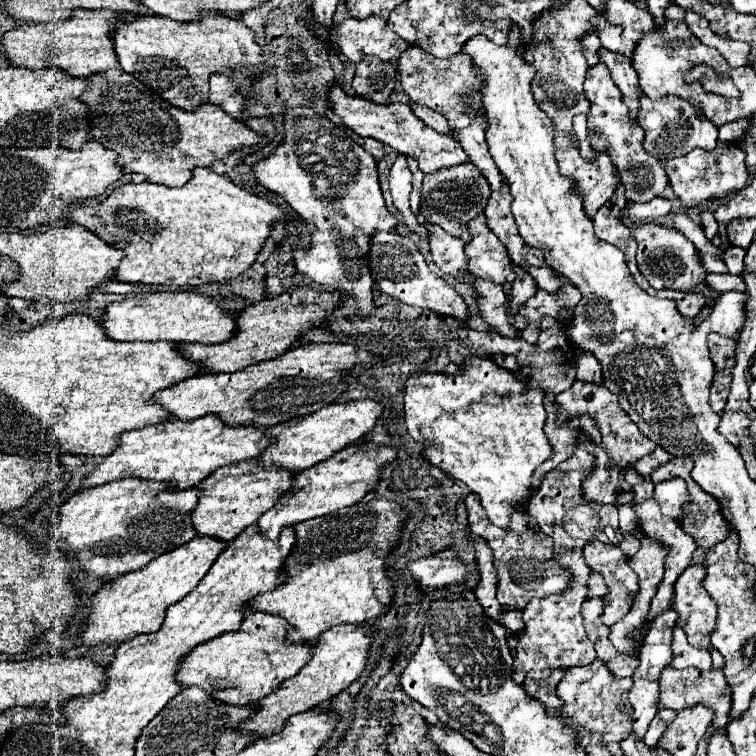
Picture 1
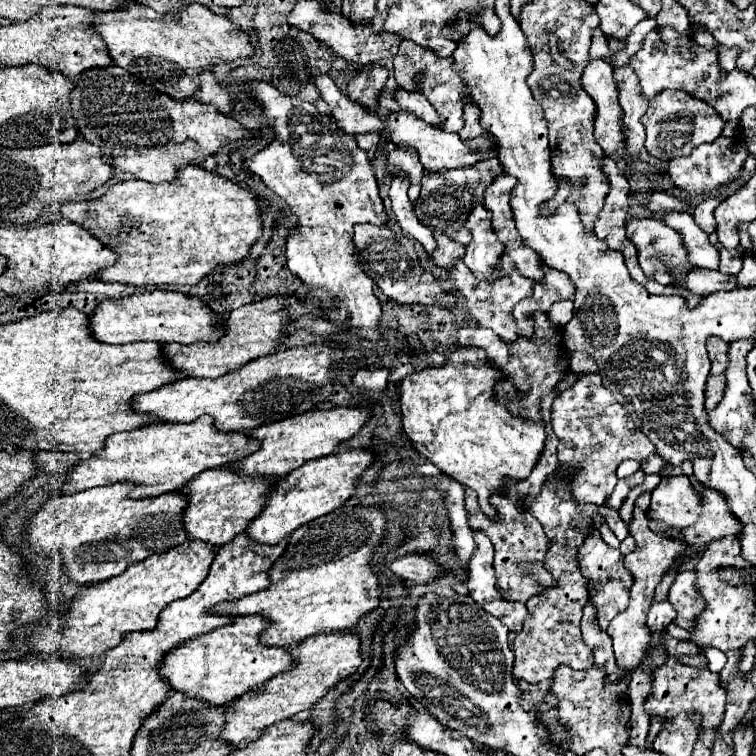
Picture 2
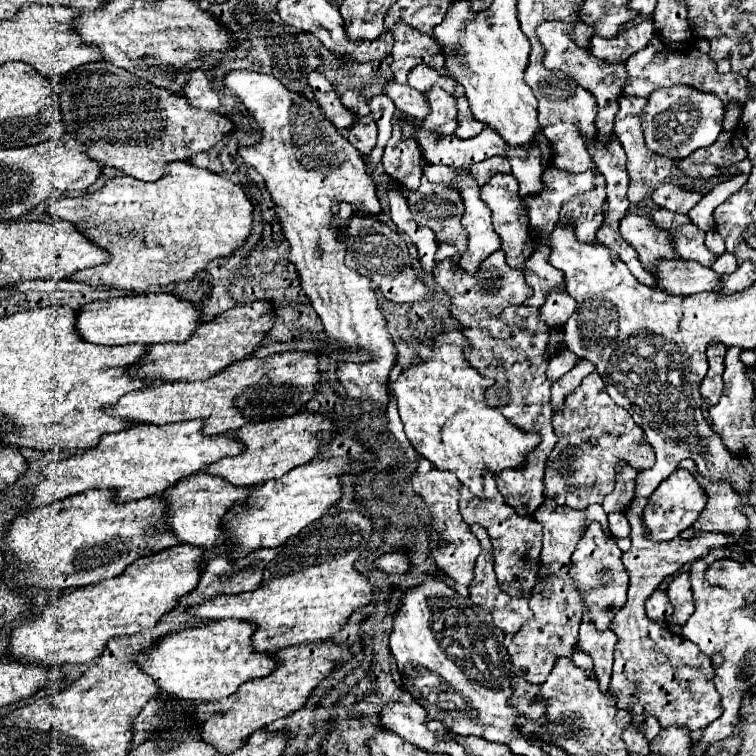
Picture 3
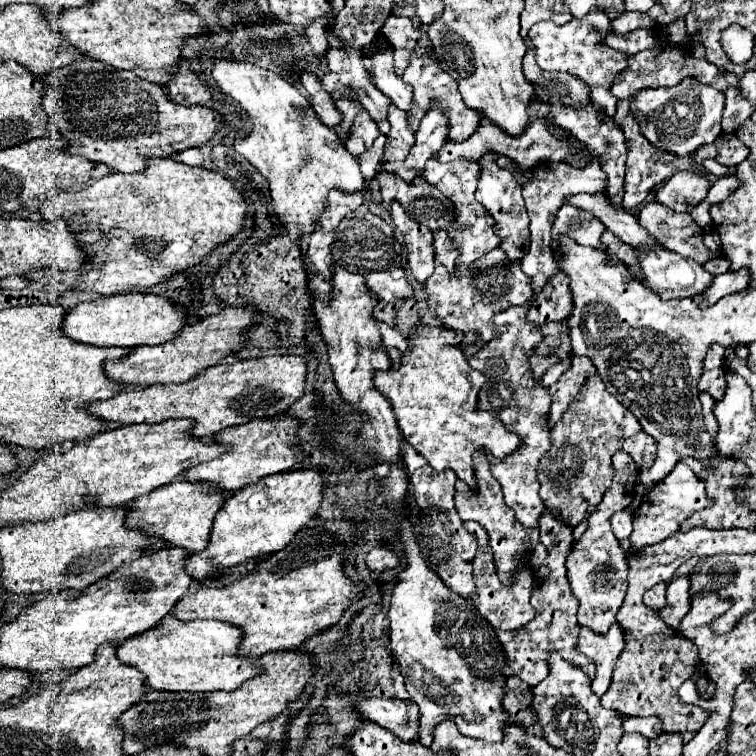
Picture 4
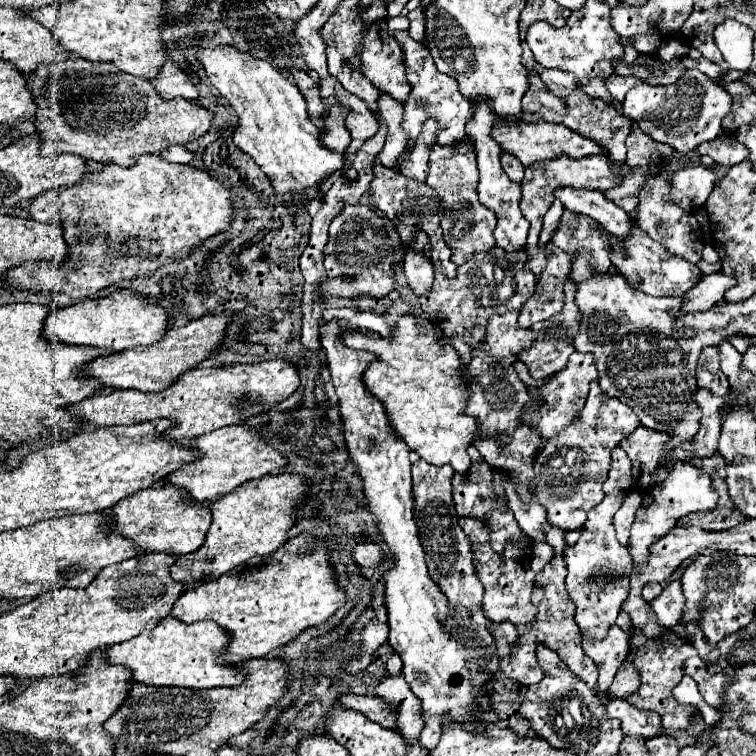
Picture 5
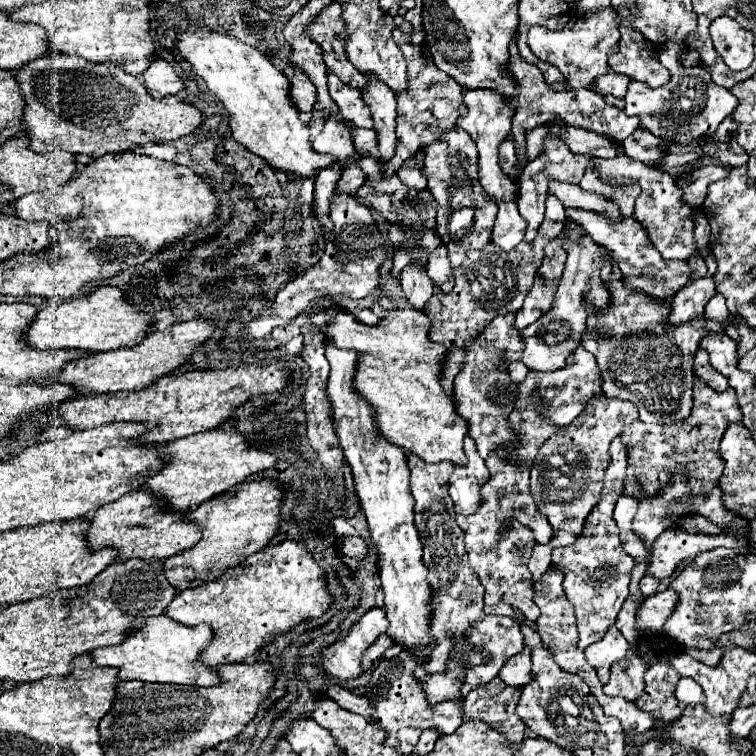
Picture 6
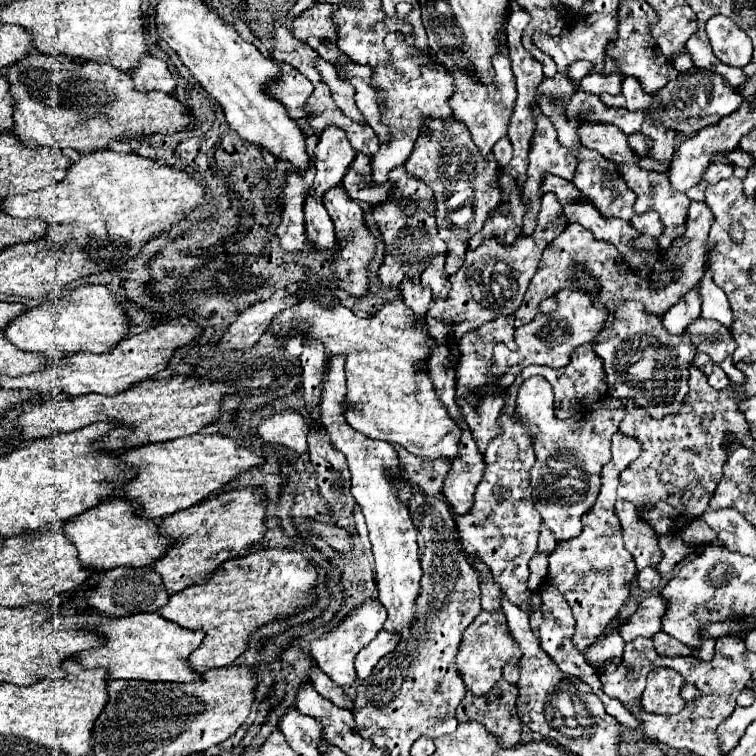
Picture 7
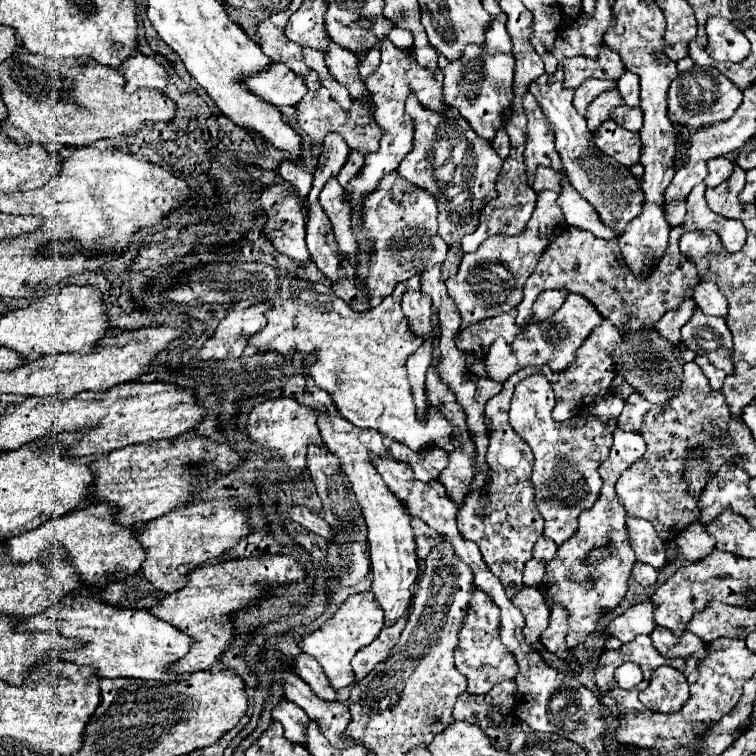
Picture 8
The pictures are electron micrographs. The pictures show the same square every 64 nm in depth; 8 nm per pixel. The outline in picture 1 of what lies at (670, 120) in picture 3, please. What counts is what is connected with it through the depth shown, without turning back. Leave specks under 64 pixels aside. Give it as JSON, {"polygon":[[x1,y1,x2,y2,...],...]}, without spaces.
{"polygon":[[644,96,640,102,642,102,642,110,638,122,644,128,644,150,650,156,658,160,670,160,670,158,684,156,694,148,712,150,716,146,718,128,704,116,704,112,700,112,700,108,676,96,662,96,660,100,648,100]]}

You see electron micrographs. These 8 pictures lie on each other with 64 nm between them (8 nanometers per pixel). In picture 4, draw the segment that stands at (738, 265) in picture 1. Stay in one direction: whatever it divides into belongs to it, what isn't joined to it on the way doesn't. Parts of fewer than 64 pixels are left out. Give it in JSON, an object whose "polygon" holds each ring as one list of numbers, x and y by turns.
{"polygon":[[716,258,716,260,710,260,708,264,704,264,704,268,708,268,708,272,712,272,712,274,724,274,724,272,728,272,730,262,724,258]]}

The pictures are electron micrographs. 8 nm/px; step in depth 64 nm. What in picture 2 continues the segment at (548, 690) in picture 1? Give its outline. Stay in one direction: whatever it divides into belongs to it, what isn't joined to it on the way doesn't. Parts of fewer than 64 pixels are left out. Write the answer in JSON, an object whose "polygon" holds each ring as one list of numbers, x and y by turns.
{"polygon":[[520,680,518,684,520,684,520,692,524,692,524,696,520,696,520,702,524,704,524,708,528,708,528,710,536,708,542,714,556,706,554,696,548,692,550,680,544,680,542,684,528,684,528,682]]}

